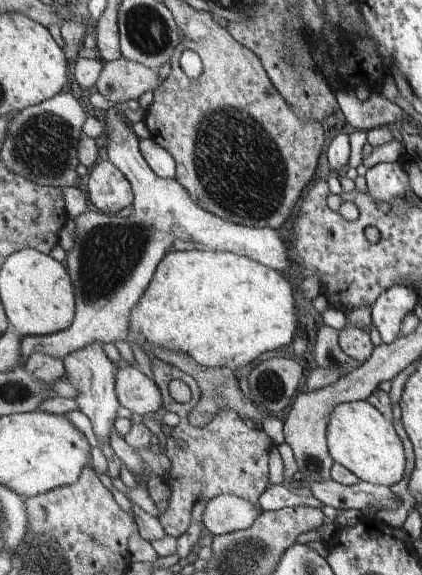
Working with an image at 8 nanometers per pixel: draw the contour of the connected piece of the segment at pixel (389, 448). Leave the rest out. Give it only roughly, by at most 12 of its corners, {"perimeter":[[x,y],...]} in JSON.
{"perimeter":[[366,400],[329,415],[329,457],[360,482],[390,487],[405,456]]}

